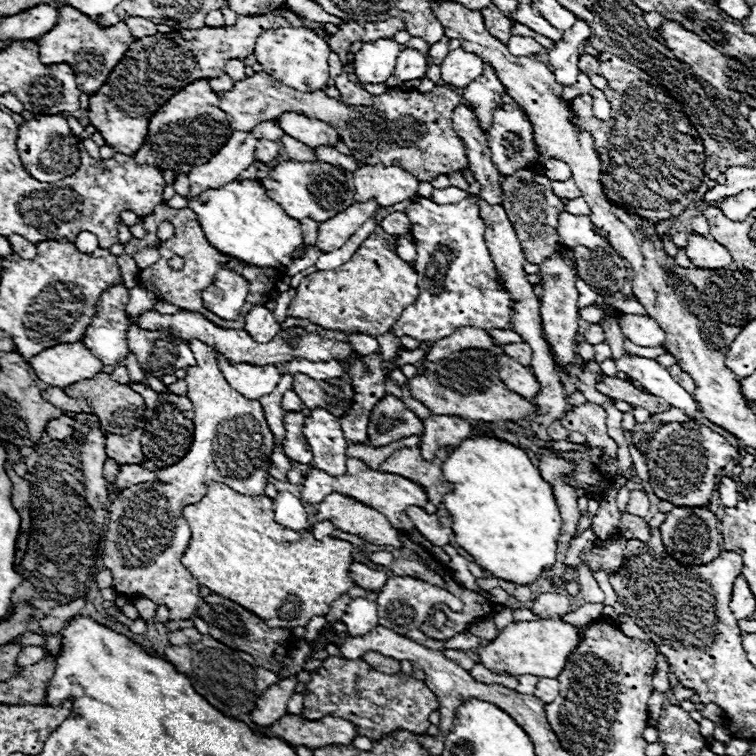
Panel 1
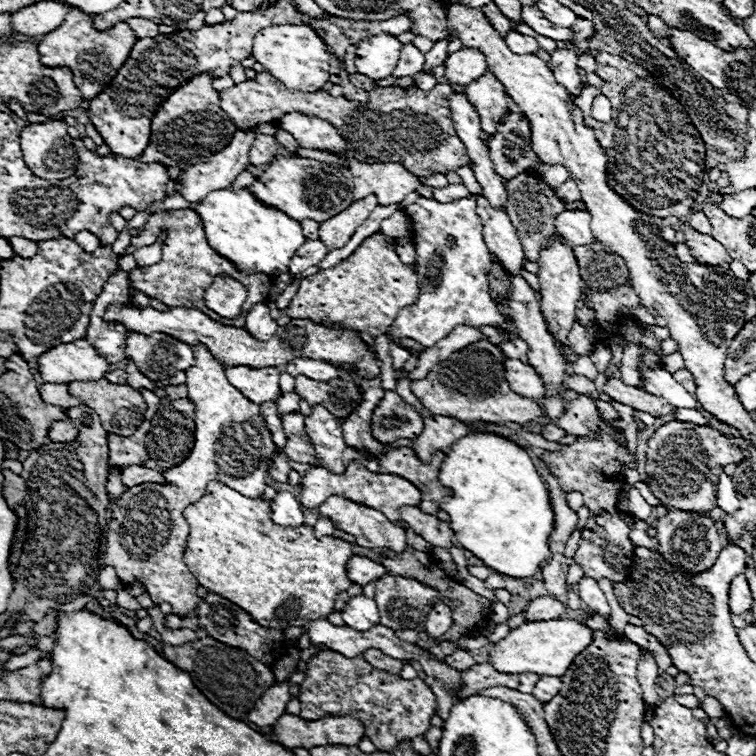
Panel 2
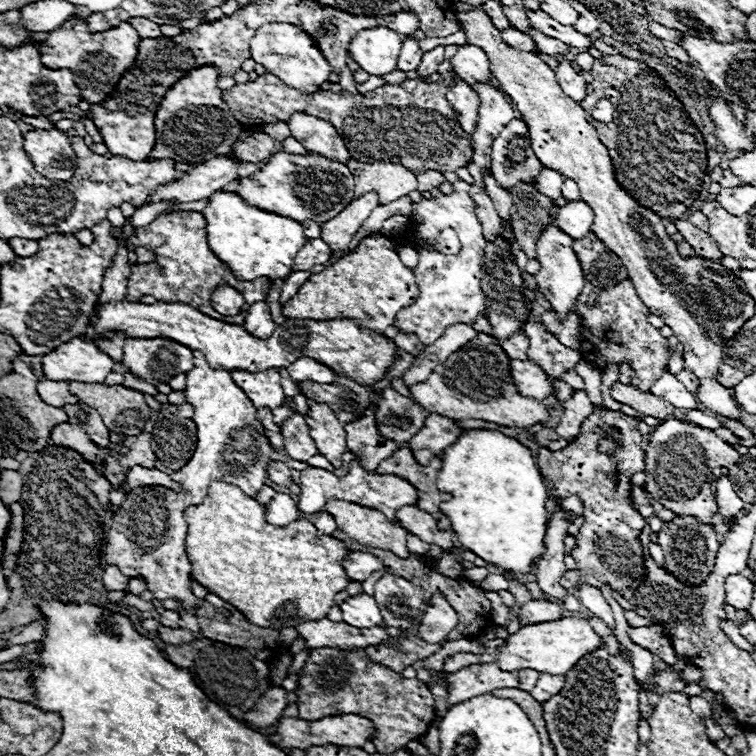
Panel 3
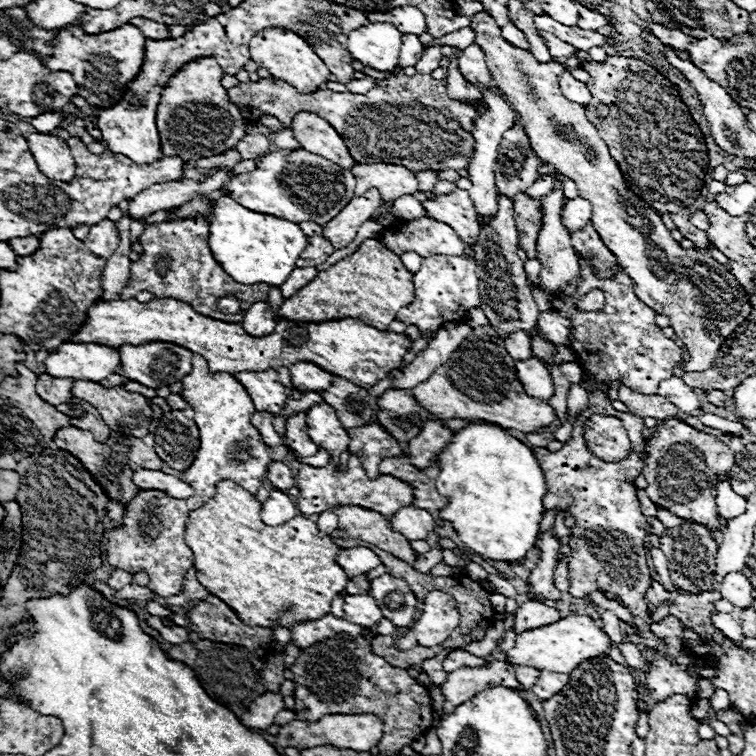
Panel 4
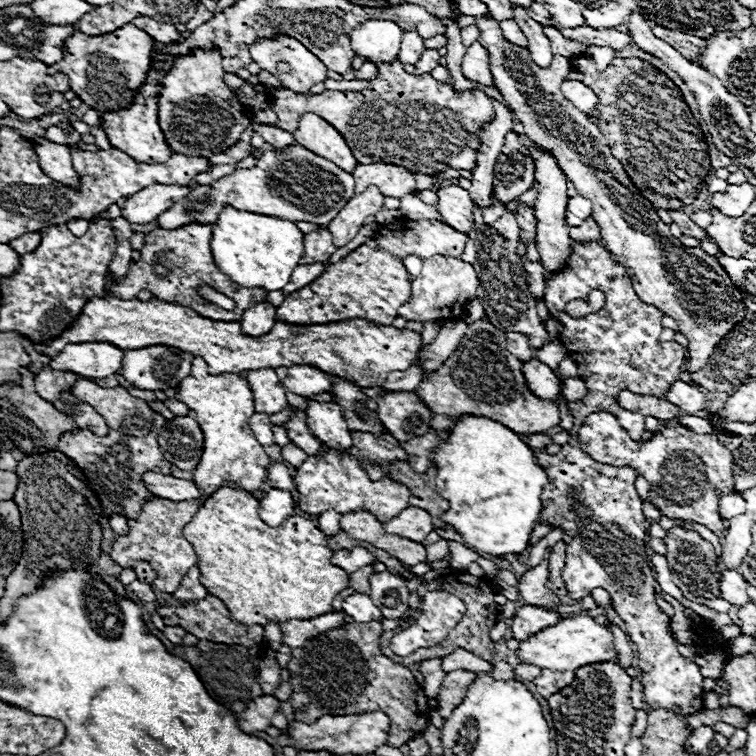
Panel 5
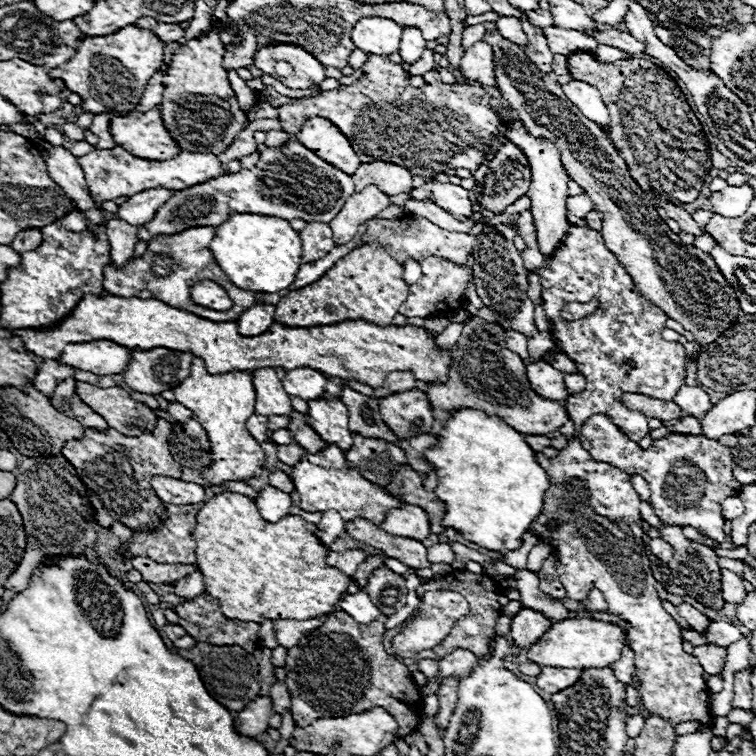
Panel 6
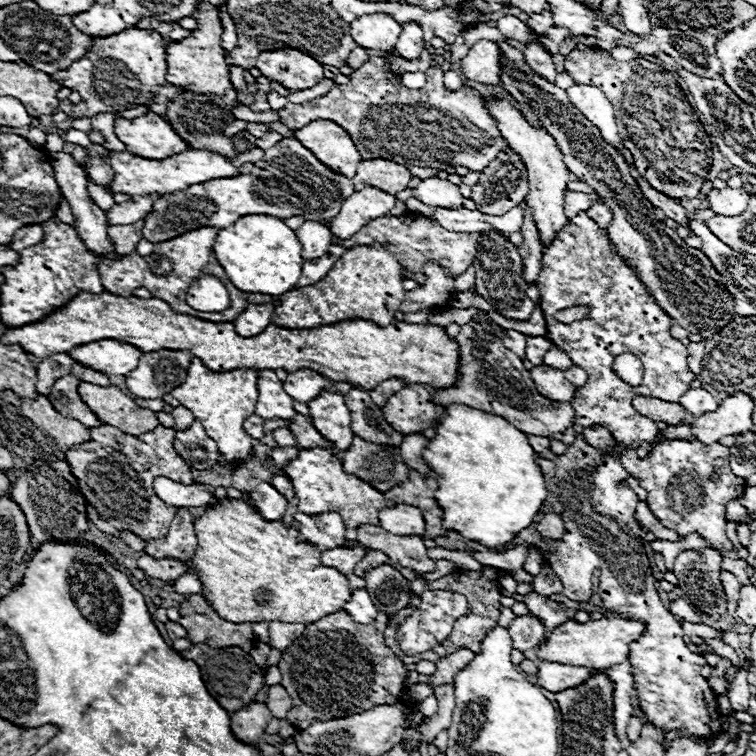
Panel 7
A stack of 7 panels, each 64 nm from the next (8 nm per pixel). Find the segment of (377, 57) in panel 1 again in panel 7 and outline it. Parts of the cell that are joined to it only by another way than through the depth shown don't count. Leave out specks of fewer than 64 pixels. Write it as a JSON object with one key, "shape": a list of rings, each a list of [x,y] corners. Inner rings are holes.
{"shape":[[[370,14],[360,16],[350,24],[350,36],[362,48],[376,48],[382,52],[392,52],[402,26],[390,14]]]}

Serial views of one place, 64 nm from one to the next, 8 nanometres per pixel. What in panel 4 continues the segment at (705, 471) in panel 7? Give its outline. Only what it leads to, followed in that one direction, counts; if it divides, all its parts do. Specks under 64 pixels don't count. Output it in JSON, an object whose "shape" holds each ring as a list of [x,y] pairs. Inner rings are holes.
{"shape":[[[592,414],[584,428],[584,442],[586,448],[604,462],[620,462],[632,452],[628,434],[614,416]],[[672,418],[664,420],[642,452],[642,476],[648,480],[648,498],[674,516],[690,518],[710,530],[720,530],[714,482],[726,480],[734,464],[734,452],[716,436],[694,430],[692,426]]]}

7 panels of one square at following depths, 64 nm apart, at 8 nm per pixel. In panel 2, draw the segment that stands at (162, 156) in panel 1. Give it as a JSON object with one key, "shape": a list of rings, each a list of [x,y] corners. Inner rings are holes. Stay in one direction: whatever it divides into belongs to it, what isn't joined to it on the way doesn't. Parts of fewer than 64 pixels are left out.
{"shape":[[[196,74],[196,78],[190,78],[166,98],[166,102],[158,108],[158,112],[152,118],[152,140],[146,152],[138,158],[140,162],[162,162],[168,168],[178,164],[192,166],[206,162],[210,156],[214,156],[230,144],[238,128],[234,126],[232,118],[220,108],[220,96],[218,90],[212,88],[212,80],[212,74]]]}

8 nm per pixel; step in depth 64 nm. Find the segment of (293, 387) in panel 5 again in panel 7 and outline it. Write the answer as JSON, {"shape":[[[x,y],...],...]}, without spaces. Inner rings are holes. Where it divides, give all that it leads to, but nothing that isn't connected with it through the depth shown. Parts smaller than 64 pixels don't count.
{"shape":[[[296,370],[290,372],[288,378],[284,380],[284,390],[298,402],[310,402],[320,394],[320,390],[326,384],[328,380],[322,378],[320,374],[314,374],[314,370]]]}

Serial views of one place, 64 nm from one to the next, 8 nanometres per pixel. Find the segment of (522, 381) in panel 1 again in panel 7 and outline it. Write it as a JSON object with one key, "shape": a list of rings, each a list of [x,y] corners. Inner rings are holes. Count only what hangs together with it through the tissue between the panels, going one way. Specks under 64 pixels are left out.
{"shape":[[[546,364],[530,368],[530,374],[534,378],[534,384],[540,394],[546,394],[546,398],[558,398],[560,402],[572,402],[576,388],[572,382],[564,378],[562,370],[550,368]]]}

